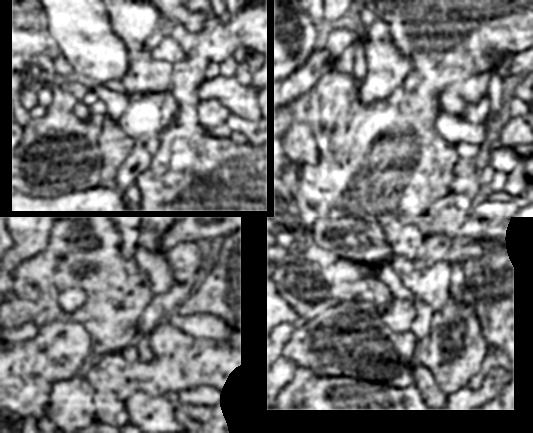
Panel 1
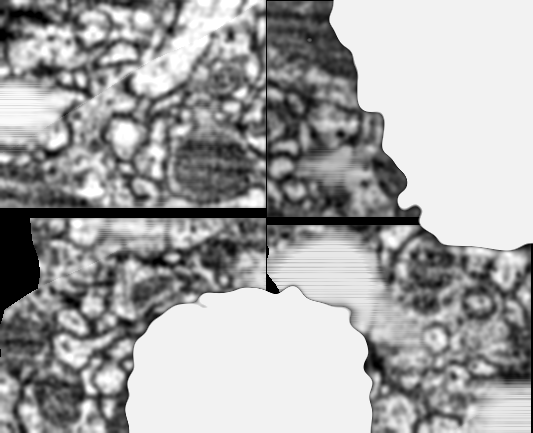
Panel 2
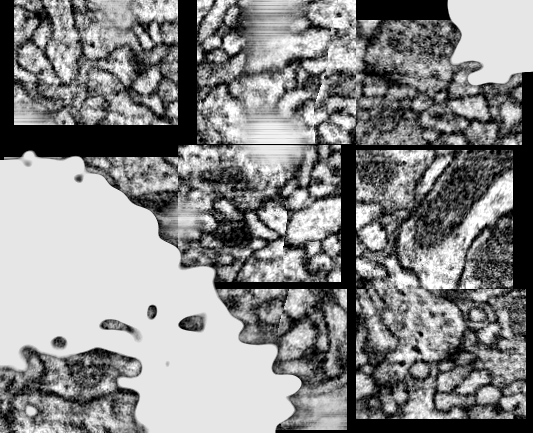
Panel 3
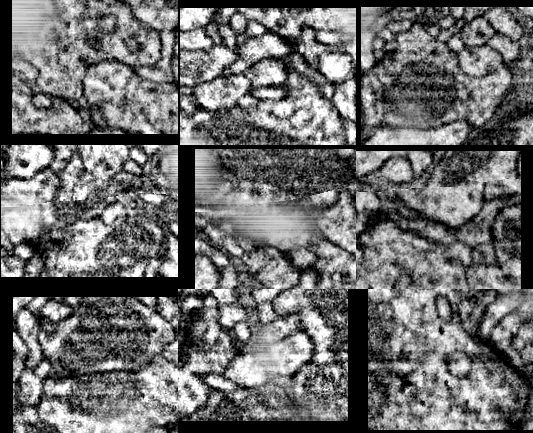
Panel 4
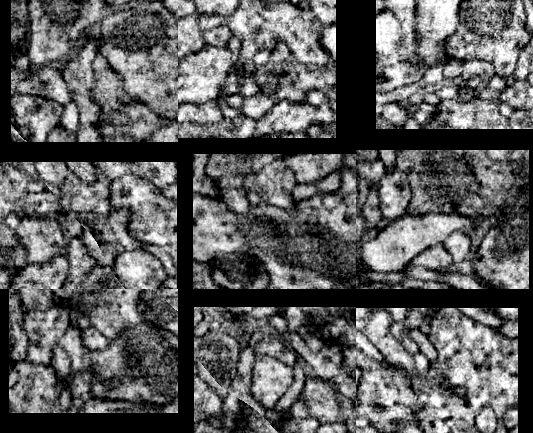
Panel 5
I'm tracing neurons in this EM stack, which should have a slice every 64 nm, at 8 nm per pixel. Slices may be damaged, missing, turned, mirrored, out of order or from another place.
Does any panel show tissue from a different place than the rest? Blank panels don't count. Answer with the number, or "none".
none

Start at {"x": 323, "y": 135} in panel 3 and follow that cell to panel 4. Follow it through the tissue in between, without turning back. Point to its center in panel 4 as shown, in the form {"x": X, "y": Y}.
{"x": 345, "y": 94}

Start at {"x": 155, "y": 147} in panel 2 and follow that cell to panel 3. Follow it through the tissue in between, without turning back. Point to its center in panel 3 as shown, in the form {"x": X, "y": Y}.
{"x": 325, "y": 175}

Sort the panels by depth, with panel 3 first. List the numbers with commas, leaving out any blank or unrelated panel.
3, 5, 4, 1, 2

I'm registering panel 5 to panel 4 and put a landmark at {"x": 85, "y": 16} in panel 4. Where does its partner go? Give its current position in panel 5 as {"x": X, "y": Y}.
{"x": 117, "y": 114}

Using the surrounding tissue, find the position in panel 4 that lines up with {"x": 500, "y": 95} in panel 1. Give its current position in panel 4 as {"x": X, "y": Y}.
{"x": 242, "y": 267}

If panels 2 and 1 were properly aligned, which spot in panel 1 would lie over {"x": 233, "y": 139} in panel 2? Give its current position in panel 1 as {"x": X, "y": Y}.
{"x": 32, "y": 137}

